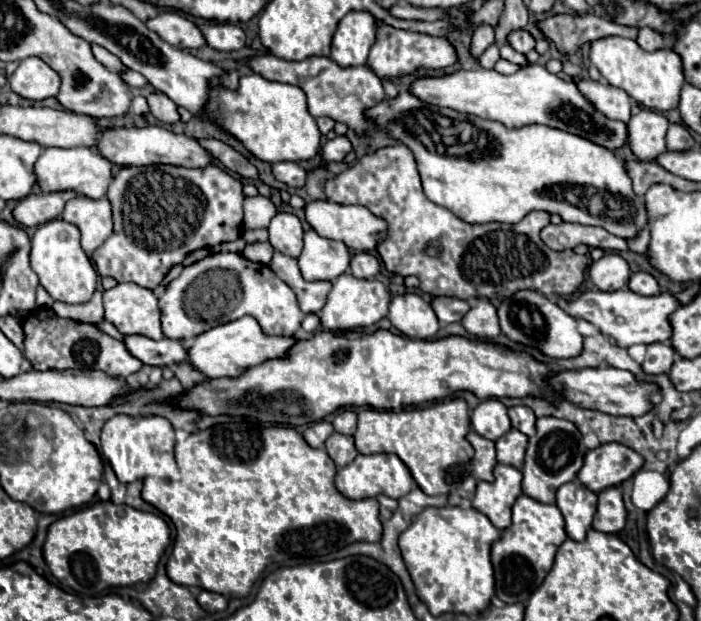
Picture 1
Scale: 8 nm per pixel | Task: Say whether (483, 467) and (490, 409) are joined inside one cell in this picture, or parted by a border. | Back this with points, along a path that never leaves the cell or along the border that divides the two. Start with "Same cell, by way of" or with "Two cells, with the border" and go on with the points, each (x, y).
Two cells, with the border (471, 429), (476, 430), (476, 432), (478, 432), (480, 436), (483, 436), (488, 440), (495, 441)

